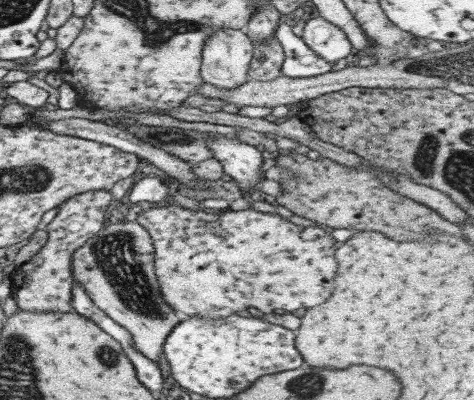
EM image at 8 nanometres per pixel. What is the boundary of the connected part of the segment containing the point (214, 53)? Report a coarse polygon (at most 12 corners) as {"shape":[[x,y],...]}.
{"shape":[[216,29],[202,45],[201,80],[236,89],[249,79],[252,43]]}

